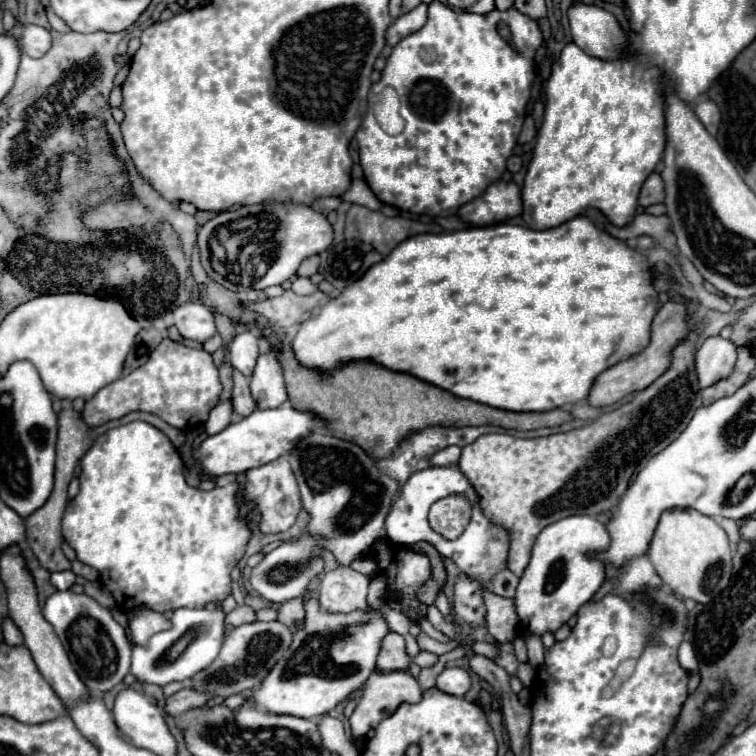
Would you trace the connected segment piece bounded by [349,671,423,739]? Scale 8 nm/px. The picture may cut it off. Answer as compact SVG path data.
M373 671L369 675L369 679L363 685L363 695L353 711L353 715L349 717L349 725L351 725L351 733L353 739L365 737L371 729L375 729L379 725L381 719L389 717L395 713L395 709L401 703L419 703L423 691L417 683L417 679L413 675L409 675L407 671L389 671L389 673L381 673L381 671Z

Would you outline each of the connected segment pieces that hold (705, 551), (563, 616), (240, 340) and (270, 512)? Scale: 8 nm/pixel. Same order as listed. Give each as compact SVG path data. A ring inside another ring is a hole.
M695 509L663 511L647 555L665 585L677 595L685 599L691 597L697 603L709 603L727 587L731 577L731 547L727 533L711 517Z
M571 515L547 525L533 547L531 563L517 587L517 611L523 631L539 633L557 631L577 609L587 603L605 581L605 563L595 555L609 549L611 537L607 527L591 515Z
M245 331L235 335L231 347L229 347L229 357L233 369L241 371L245 377L251 377L257 357L259 357L259 339L255 333Z
M279 457L271 463L267 463L267 465L261 465L257 469L247 471L247 479L245 479L245 485L243 485L243 495L245 495L245 501L251 501L251 499L255 501L255 509L261 515L259 529L263 533L287 531L295 523L297 513L301 509L299 487L297 487L297 481L295 481L295 475L289 467L287 457Z

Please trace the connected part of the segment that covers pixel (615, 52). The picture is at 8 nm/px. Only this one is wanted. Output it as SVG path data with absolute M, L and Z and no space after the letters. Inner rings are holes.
M571 3L569 25L573 41L587 53L599 59L617 59L627 45L627 35L615 15L597 5Z

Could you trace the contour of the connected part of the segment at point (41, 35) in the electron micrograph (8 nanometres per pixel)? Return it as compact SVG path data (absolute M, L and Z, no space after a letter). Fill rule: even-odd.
M23 25L19 45L29 57L43 57L51 47L51 33L39 25Z

